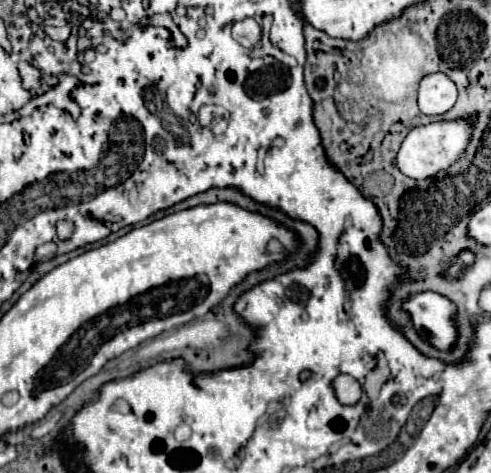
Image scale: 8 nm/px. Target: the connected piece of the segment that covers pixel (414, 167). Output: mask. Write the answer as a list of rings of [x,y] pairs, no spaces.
[[[441,121],[441,123],[415,127],[413,131],[409,131],[397,153],[397,167],[403,175],[411,179],[433,177],[435,173],[455,163],[455,159],[459,159],[469,137],[471,137],[471,127],[465,121]]]

